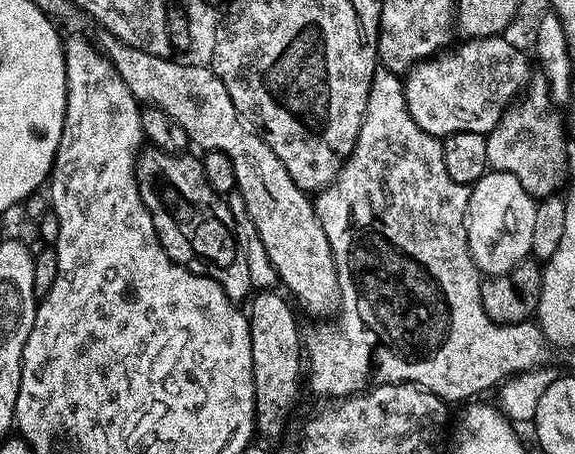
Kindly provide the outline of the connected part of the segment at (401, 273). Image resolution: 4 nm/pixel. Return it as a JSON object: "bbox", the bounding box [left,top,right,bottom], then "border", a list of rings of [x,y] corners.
{"bbox":[304,66,552,402],"border":[[[381,66],[375,68],[372,74],[372,86],[368,90],[368,106],[364,114],[364,123],[360,126],[360,134],[354,143],[352,154],[344,162],[344,166],[340,170],[340,174],[333,182],[322,189],[313,197],[312,203],[314,205],[314,213],[320,218],[320,226],[324,226],[324,234],[328,234],[328,246],[334,255],[334,265],[336,266],[336,274],[338,275],[338,286],[340,292],[340,302],[338,303],[338,310],[336,313],[336,321],[338,325],[330,324],[334,322],[326,322],[323,328],[318,328],[309,337],[304,340],[304,352],[308,357],[308,376],[310,372],[310,388],[318,396],[334,396],[330,398],[345,398],[347,396],[355,395],[359,392],[367,391],[380,384],[419,384],[422,388],[427,388],[432,394],[436,394],[441,400],[453,402],[453,400],[462,400],[461,402],[469,401],[471,398],[478,398],[481,392],[486,392],[489,388],[497,389],[503,381],[506,381],[512,376],[520,372],[532,371],[534,368],[541,368],[547,363],[546,355],[552,352],[551,345],[546,343],[545,334],[538,329],[537,323],[525,320],[519,324],[498,324],[494,320],[488,318],[488,314],[482,305],[480,298],[480,290],[482,289],[483,277],[480,275],[477,266],[474,264],[474,259],[470,257],[470,247],[468,246],[468,238],[466,237],[466,207],[468,206],[468,198],[470,197],[470,188],[460,182],[452,182],[452,177],[448,175],[448,169],[444,166],[444,158],[442,157],[442,140],[439,137],[426,133],[413,121],[412,115],[409,114],[408,106],[405,104],[405,94],[403,92],[403,81],[400,79],[399,73],[389,72],[387,68]]]}

